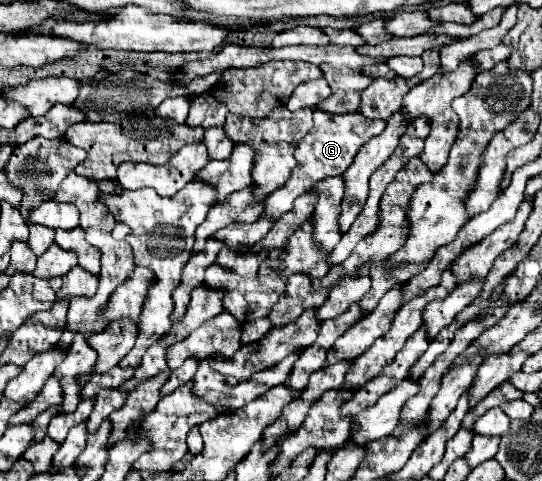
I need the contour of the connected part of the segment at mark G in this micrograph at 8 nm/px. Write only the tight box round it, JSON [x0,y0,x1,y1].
[263,110,385,220]

